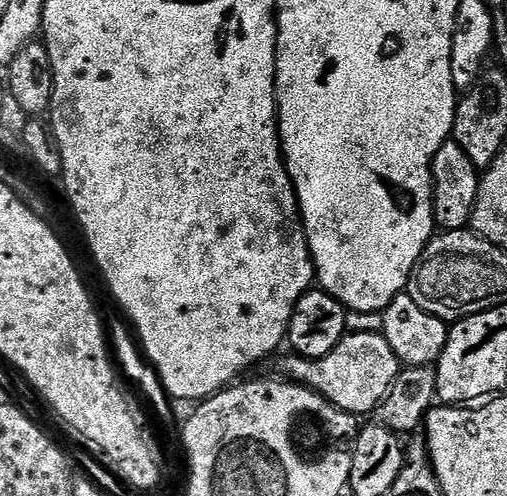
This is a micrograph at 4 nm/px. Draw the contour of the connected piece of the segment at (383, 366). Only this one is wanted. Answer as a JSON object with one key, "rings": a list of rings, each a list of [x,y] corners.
{"rings":[[[348,332],[341,343],[337,343],[337,347],[321,359],[290,356],[283,361],[282,376],[286,380],[305,385],[341,411],[356,415],[374,414],[378,410],[401,368],[393,347],[389,347],[382,333]]]}

